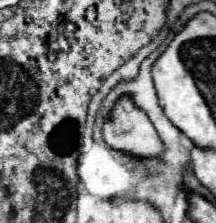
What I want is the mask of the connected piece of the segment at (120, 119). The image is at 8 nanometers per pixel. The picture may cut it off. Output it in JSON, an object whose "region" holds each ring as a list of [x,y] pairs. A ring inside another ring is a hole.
{"region":[[[129,97],[117,101],[111,119],[103,127],[103,137],[109,147],[129,151],[135,157],[157,157],[163,153],[163,143],[149,117]]]}

